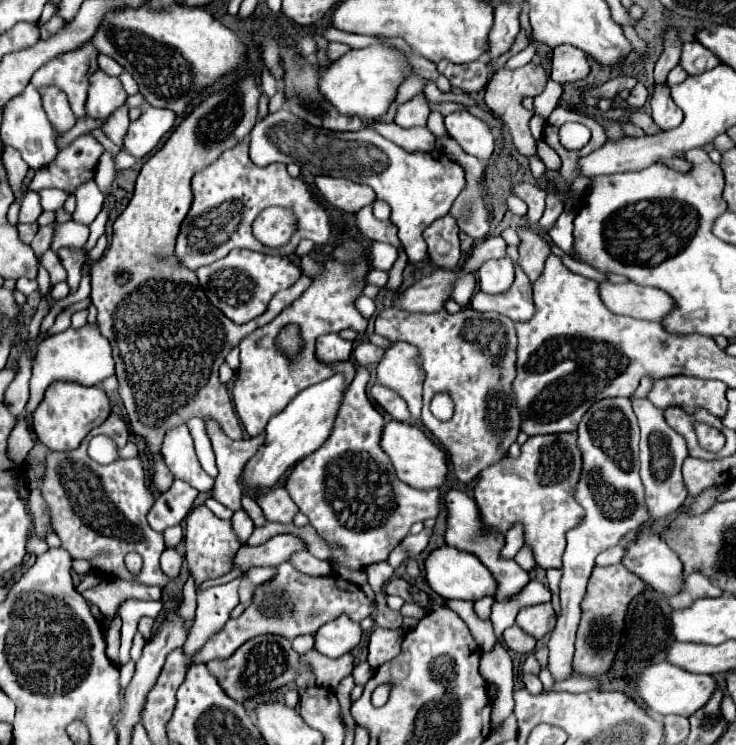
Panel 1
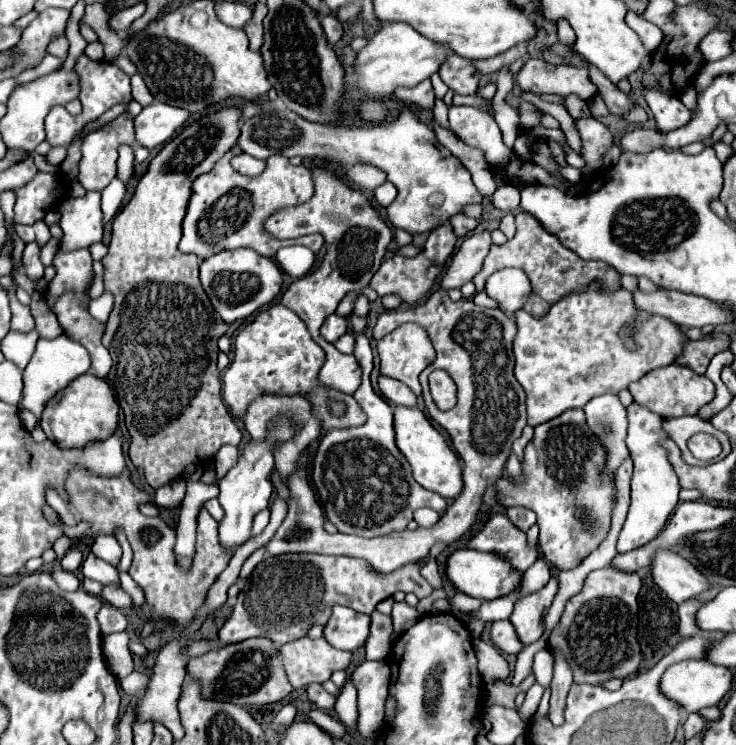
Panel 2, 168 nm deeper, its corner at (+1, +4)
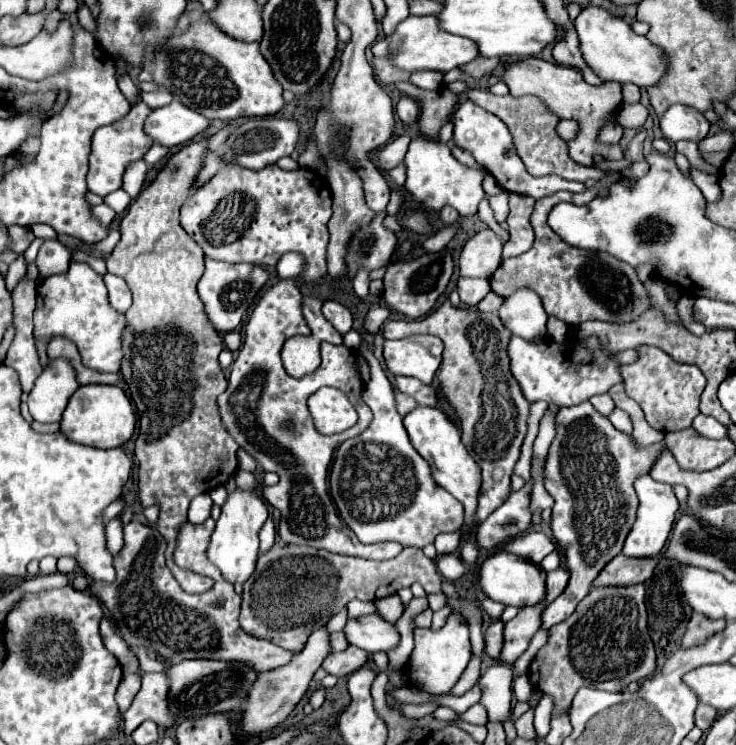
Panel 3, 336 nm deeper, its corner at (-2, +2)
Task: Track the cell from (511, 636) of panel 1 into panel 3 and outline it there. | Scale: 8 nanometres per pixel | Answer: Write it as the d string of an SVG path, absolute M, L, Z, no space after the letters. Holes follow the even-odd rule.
M494 620L488 626L488 630L484 634L484 642L486 642L486 654L496 660L504 646L504 624L500 620Z

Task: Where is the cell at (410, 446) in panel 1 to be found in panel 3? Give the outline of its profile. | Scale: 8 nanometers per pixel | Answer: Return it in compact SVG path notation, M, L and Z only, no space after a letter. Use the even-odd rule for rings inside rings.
M414 408L404 416L404 428L408 432L408 438L416 452L426 458L426 462L432 468L432 478L438 486L442 486L446 492L450 492L454 498L458 498L464 504L466 510L466 522L462 526L462 532L470 530L476 524L474 512L478 504L478 490L480 490L480 468L472 460L472 456L464 450L464 444L460 442L460 430L454 422L446 418L444 412L438 408Z

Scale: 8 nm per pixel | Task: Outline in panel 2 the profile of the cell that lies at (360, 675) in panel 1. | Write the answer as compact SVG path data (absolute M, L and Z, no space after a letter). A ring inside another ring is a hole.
M347 682L335 702L335 712L337 712L339 720L349 728L355 728L355 720L357 720L357 690L353 690L353 688L355 686L351 682Z

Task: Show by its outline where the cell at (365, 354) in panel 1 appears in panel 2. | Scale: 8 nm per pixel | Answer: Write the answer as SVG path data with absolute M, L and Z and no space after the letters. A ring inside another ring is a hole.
M347 332L345 336L341 336L341 340L337 340L335 348L337 348L339 352L351 354L351 352L353 352L353 344L355 344L355 334L353 334L353 332Z

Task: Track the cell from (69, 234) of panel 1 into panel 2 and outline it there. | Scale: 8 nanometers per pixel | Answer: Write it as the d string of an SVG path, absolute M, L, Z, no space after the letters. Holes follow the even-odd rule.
M51 238L43 248L41 248L41 252L39 252L39 258L41 258L41 262L43 262L43 266L51 266L51 262L53 262L53 256L55 256L55 252L57 252L57 246L59 246L59 240L57 238Z

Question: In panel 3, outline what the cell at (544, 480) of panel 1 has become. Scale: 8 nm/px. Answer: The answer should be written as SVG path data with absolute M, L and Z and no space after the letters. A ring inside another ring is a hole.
M582 402L578 406L570 406L564 410L558 410L556 414L556 436L548 450L548 460L544 466L544 488L554 498L552 506L552 520L550 530L552 536L566 560L566 568L570 572L570 582L554 602L550 602L544 608L542 614L542 628L552 628L556 622L562 622L576 610L578 602L588 594L594 578L598 572L622 550L622 544L626 540L628 530L632 528L632 522L636 520L636 492L634 492L634 480L640 474L646 474L652 466L652 458L656 458L656 450L666 450L664 442L652 444L648 448L638 448L632 444L632 438L628 434L618 432L608 418L596 414L592 410L590 402Z

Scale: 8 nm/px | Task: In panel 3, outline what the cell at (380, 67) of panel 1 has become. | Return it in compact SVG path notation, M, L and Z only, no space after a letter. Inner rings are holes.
M408 16L406 20L402 20L396 26L396 30L388 38L388 42L390 42L388 60L392 60L392 64L398 70L408 70L408 72L436 70L436 72L446 74L452 68L464 66L478 56L476 44L472 40L454 36L454 34L444 34L444 30L440 30L436 26L436 18L432 18L432 16Z

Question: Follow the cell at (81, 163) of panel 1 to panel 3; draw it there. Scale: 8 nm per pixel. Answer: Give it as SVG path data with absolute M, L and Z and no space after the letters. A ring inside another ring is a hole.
M140 102L140 104L132 106L132 110L124 118L112 122L108 126L102 126L94 132L92 152L90 152L90 170L88 170L88 178L86 178L90 192L104 198L110 192L118 190L122 186L122 174L124 174L126 166L132 160L140 160L146 154L146 150L152 146L152 138L148 138L142 130L144 118L148 114L150 114L150 108L144 102Z

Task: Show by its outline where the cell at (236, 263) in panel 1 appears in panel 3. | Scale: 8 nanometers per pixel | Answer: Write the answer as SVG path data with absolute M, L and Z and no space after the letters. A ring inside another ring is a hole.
M206 260L204 276L198 282L198 294L204 302L204 308L206 308L210 322L216 326L218 332L226 334L242 324L256 294L268 282L268 276L270 276L268 270L258 264L230 264L230 262Z

